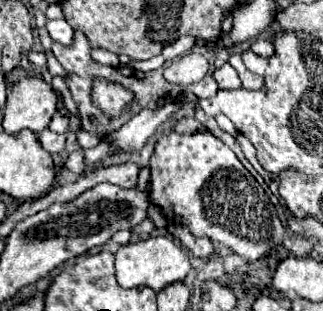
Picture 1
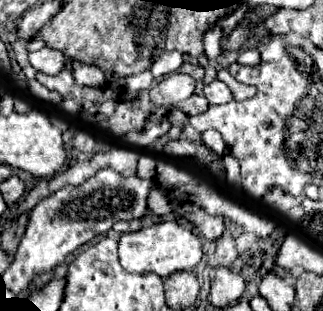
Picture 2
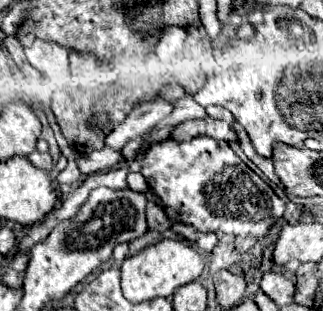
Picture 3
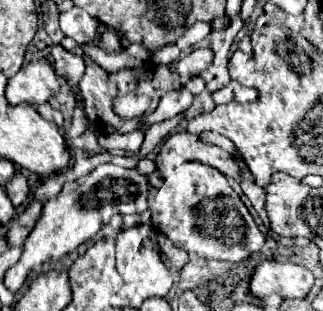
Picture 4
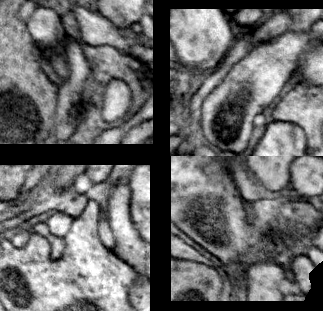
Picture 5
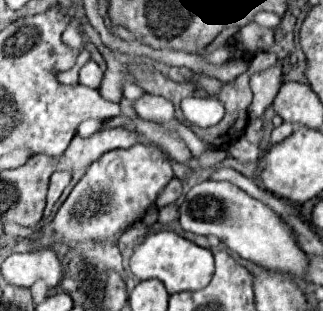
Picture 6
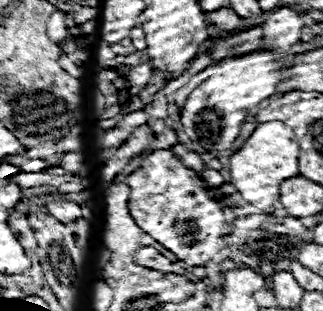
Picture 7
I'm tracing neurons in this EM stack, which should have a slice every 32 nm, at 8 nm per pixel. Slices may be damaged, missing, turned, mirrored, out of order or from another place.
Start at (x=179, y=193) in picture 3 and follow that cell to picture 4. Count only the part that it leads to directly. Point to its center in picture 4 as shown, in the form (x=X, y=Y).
(x=188, y=203)

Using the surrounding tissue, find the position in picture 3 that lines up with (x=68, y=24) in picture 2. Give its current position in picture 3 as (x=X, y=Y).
(x=54, y=16)

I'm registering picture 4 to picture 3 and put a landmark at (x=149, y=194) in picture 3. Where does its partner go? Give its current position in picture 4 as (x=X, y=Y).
(x=155, y=179)

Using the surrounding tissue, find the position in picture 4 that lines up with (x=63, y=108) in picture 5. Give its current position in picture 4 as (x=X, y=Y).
(x=149, y=51)

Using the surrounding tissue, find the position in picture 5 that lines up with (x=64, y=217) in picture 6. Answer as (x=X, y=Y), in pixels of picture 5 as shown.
(x=217, y=247)

